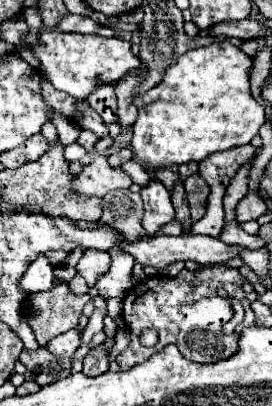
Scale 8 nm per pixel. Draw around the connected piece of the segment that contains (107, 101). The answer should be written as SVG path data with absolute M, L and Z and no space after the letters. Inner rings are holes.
M112 85L98 87L86 101L102 117L102 121L106 125L114 123L114 119L116 119L116 95L114 95L114 87Z

